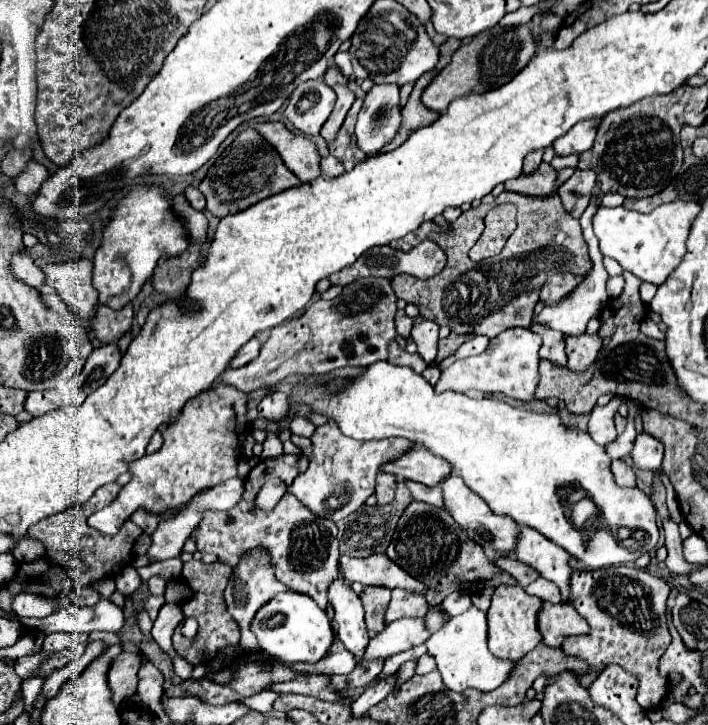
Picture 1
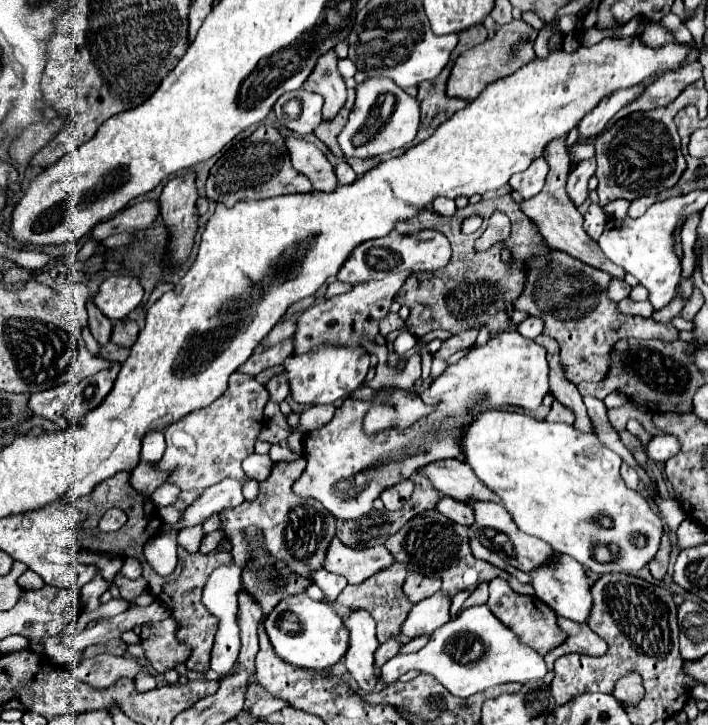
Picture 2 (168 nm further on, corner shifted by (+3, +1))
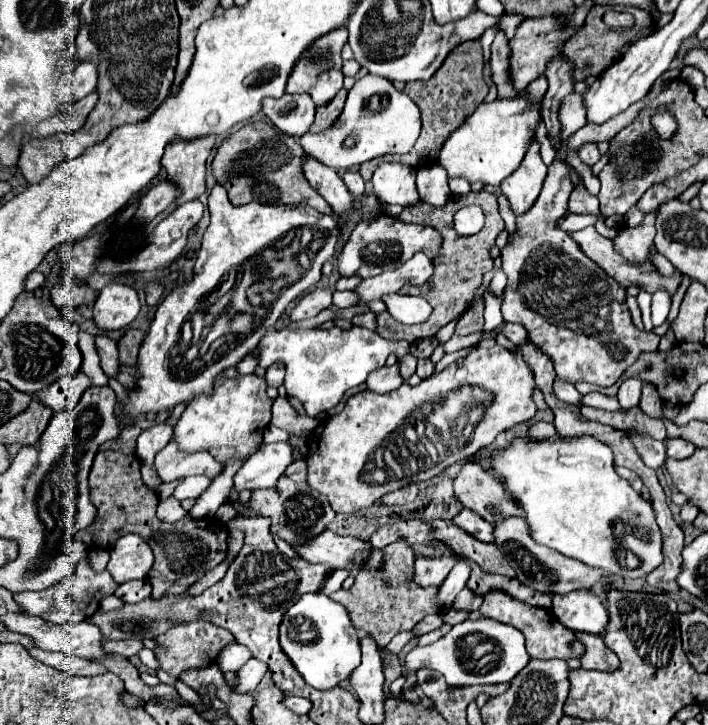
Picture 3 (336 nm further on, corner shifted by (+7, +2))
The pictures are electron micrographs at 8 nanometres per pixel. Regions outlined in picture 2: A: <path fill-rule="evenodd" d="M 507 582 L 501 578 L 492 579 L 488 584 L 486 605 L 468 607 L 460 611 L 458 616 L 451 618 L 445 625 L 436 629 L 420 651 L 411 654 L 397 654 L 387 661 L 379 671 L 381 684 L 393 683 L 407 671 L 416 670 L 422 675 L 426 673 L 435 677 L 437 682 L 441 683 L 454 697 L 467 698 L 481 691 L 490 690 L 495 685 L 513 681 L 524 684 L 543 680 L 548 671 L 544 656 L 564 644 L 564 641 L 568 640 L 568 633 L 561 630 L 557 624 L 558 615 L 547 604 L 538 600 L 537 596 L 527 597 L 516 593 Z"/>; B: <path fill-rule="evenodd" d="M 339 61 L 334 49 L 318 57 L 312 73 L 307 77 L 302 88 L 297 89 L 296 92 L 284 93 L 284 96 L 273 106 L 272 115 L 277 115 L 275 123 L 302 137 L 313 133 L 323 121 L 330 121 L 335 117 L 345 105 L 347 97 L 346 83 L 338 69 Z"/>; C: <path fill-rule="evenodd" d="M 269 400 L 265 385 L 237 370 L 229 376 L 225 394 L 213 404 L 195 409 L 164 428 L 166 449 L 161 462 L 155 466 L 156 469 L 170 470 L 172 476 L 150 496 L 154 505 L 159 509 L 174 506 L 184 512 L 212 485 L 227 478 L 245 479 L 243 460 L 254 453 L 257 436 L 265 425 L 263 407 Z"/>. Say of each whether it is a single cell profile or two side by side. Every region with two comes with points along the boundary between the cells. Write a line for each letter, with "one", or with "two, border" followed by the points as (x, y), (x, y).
A: two, border (485, 606), (522, 640), (543, 656)
B: two, border (301, 88), (316, 92), (320, 96), (322, 99), (321, 115), (324, 120)
C: two, border (168, 482), (173, 482), (180, 488), (174, 505)

